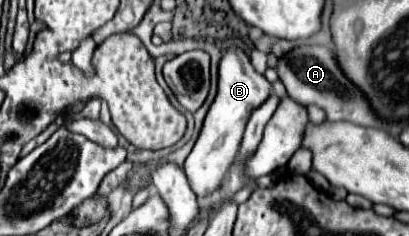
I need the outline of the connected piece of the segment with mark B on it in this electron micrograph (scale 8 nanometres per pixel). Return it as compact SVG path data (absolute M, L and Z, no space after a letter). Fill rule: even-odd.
M228 49L226 55L220 61L220 77L218 77L218 93L214 103L210 105L202 131L190 151L190 155L184 161L184 173L188 177L188 183L198 195L198 199L212 195L216 189L220 189L220 183L224 183L230 165L236 159L236 153L240 149L244 127L256 107L260 107L272 93L272 85L264 75L260 75L248 55L242 49Z

